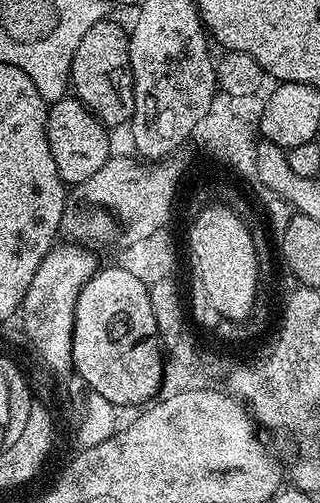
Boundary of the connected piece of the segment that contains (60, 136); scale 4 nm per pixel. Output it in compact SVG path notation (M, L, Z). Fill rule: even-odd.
M65 95L48 106L46 137L49 139L53 161L57 164L57 173L64 184L71 187L81 184L103 167L111 156L107 133L108 128L73 95Z

